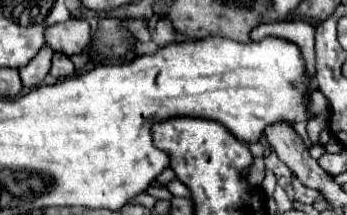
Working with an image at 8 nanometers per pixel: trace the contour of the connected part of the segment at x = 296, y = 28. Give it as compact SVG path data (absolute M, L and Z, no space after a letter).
M272 21L272 23L262 23L250 31L252 41L260 41L268 35L286 39L296 43L302 49L302 55L306 59L306 71L310 77L314 77L314 27L310 27L304 21Z

